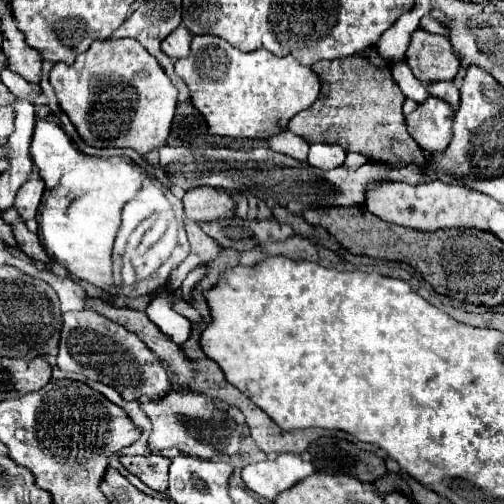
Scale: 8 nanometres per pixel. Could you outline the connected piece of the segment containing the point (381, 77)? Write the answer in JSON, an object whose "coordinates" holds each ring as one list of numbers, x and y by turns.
{"coordinates":[[368,47,356,55,318,61,312,71,320,77,322,87,328,87,326,97,318,97,312,107,300,111,288,121,288,129,308,143,340,145,344,151,364,153,370,161,390,165,424,163,424,153,406,131,402,105,404,95,390,73,390,61,380,57,376,47]]}

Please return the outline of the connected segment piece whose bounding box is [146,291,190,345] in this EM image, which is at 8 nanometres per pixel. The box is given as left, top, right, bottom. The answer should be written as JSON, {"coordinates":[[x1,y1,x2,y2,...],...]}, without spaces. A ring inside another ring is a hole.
{"coordinates":[[164,291,153,298,146,308,148,319,176,345,182,345,190,337,190,321,172,309,172,293]]}

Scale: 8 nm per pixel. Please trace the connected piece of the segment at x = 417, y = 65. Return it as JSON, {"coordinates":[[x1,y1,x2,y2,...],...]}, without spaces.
{"coordinates":[[416,29,412,33,404,59,422,83,454,81,460,73,460,59,454,55,450,39,426,33,424,29]]}

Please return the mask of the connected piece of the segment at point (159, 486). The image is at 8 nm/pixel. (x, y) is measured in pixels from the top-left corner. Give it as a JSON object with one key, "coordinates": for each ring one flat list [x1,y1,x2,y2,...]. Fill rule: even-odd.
{"coordinates":[[146,455,146,457,120,457,120,463,136,475,142,483,150,489,164,493,168,487,168,465,170,459,160,455]]}

